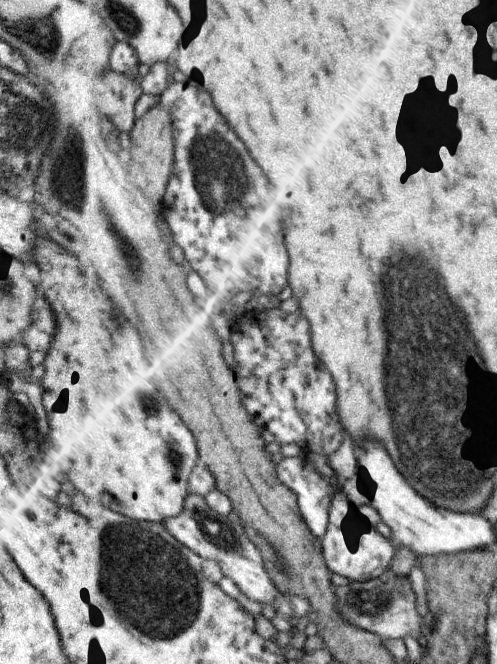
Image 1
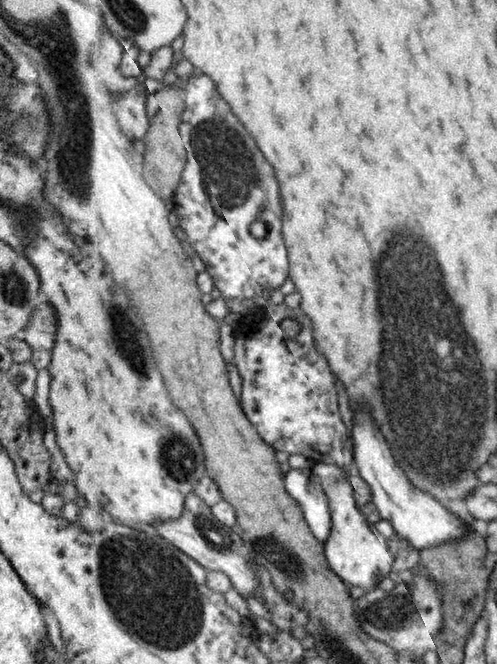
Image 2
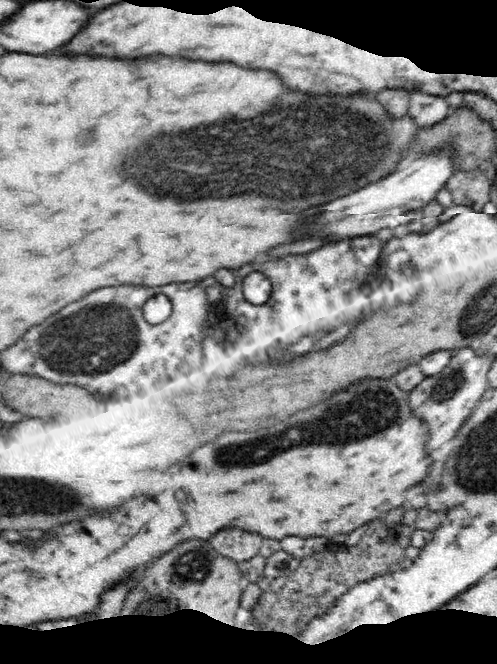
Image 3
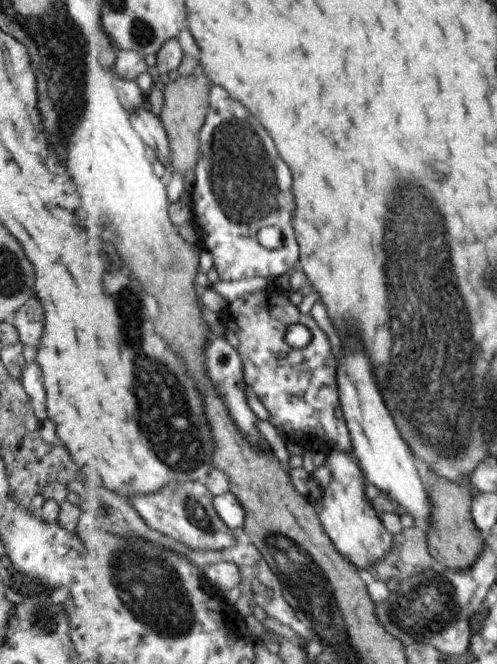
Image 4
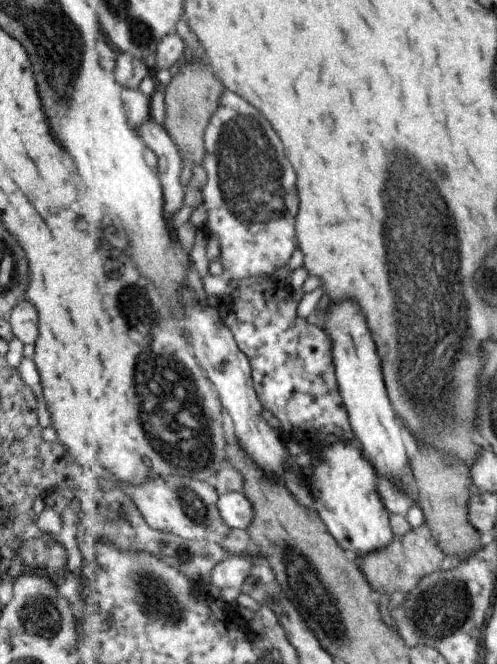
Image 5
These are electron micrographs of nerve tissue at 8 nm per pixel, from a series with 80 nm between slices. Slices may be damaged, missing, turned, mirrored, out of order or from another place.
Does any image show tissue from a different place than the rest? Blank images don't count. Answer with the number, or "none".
none

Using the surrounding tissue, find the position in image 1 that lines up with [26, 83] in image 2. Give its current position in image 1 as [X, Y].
[20, 81]

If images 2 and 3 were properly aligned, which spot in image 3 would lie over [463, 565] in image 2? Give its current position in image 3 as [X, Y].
[488, 130]

